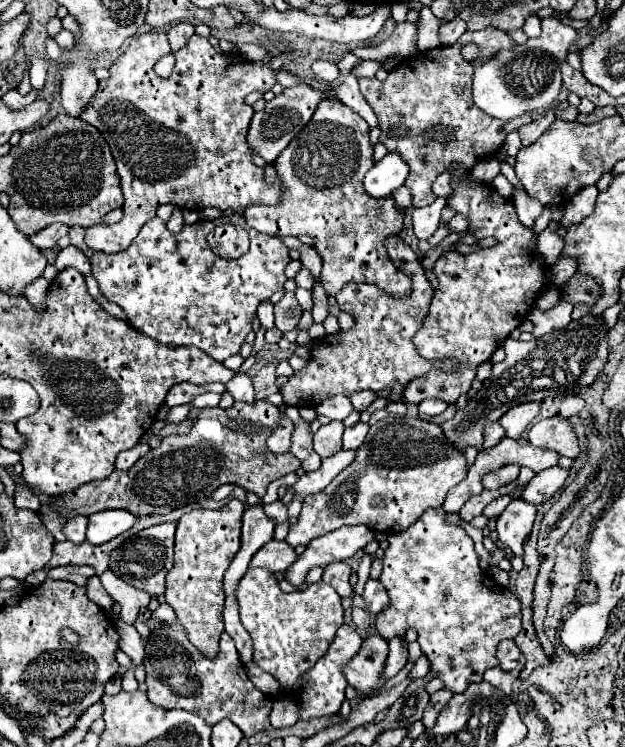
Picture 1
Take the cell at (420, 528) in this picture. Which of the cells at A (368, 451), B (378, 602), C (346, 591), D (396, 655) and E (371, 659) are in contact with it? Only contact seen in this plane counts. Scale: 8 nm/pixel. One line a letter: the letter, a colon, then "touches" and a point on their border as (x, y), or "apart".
A: touches (416, 520)
B: touches (387, 597)
C: apart
D: touches (395, 636)
E: touches (381, 636)

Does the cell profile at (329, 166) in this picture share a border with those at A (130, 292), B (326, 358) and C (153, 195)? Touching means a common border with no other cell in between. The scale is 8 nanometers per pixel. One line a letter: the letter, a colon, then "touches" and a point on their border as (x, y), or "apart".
A: touches (258, 230)
B: touches (380, 287)
C: touches (268, 205)

